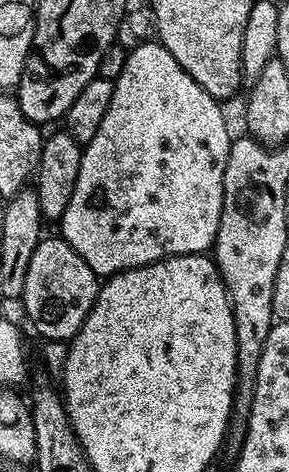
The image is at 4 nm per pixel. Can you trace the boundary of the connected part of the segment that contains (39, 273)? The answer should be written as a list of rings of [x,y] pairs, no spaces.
[[[62,236],[56,238],[41,237],[34,256],[30,256],[30,265],[26,267],[26,284],[22,288],[19,301],[24,305],[24,314],[32,321],[32,326],[41,334],[41,339],[67,343],[82,328],[94,300],[98,296],[101,283],[98,275],[70,248]]]

